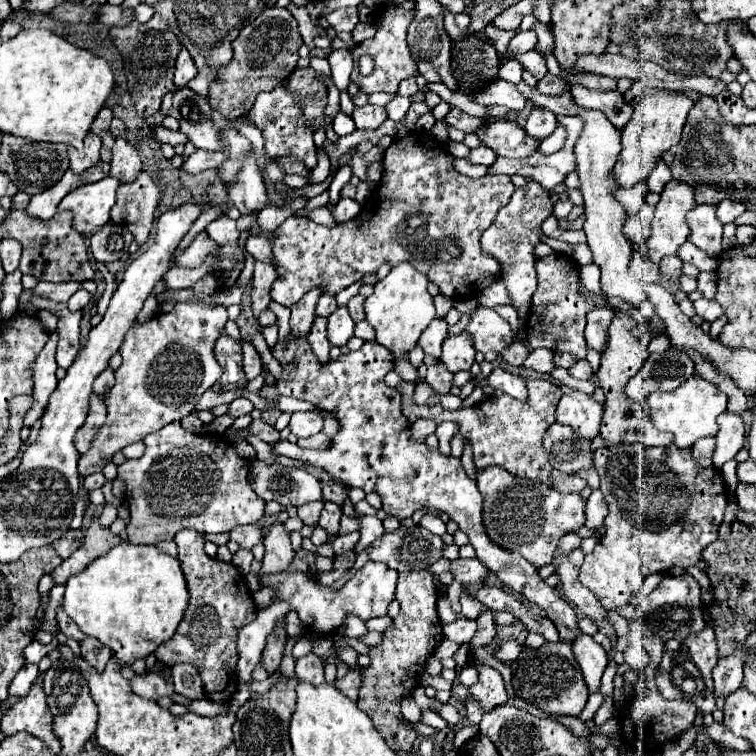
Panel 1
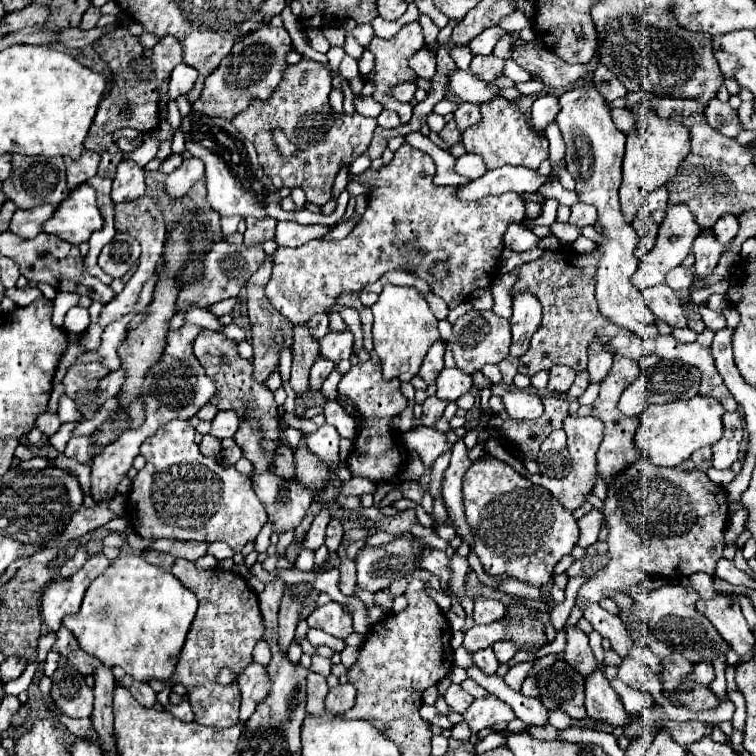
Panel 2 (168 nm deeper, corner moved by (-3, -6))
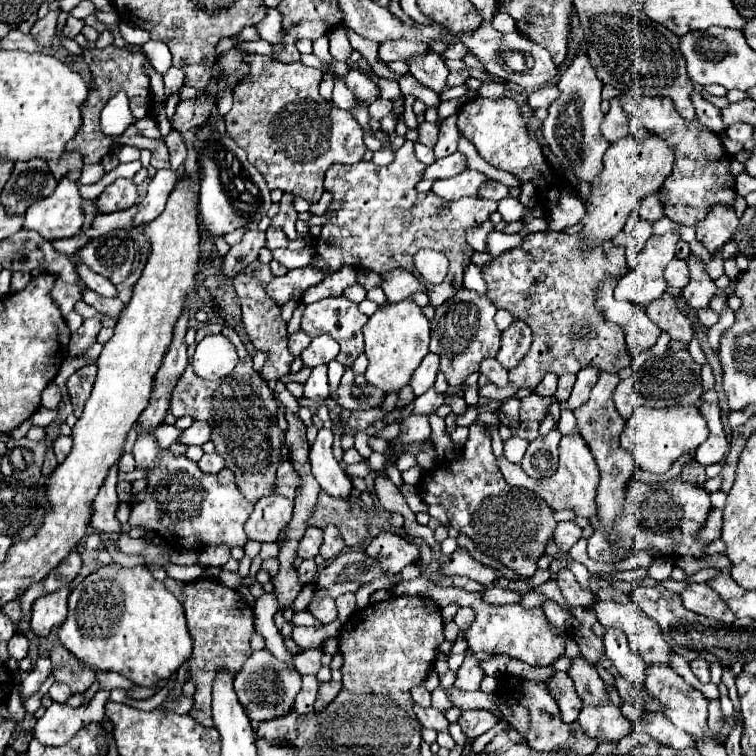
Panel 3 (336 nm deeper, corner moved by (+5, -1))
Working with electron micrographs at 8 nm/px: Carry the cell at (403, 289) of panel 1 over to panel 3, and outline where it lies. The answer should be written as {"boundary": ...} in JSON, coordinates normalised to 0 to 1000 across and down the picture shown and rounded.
{"boundary":[[[544,394],[501,405],[480,431],[483,468],[488,474],[488,484],[483,489],[485,505],[509,519],[528,519],[536,508],[541,508],[549,487],[567,466],[567,439],[567,423],[562,421],[557,405],[552,405]]]}

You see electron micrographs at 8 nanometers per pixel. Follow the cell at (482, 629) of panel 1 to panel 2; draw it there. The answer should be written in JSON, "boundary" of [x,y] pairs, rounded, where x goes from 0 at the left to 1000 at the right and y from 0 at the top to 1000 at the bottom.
{"boundary":[[[649,856],[626,864],[626,877],[628,877],[642,893],[652,893],[652,890],[657,888],[657,882],[660,882],[660,874],[657,874],[657,869],[655,869],[655,864],[652,864]]]}

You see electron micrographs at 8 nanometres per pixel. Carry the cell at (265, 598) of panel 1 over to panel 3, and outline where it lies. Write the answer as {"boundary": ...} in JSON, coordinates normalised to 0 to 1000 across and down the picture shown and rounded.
{"boundary":[[[501,704],[496,712],[488,714],[488,722],[483,725],[483,730],[491,738],[499,738],[507,749],[507,754],[512,754],[512,759],[522,759],[517,770],[517,775],[512,778],[519,786],[521,778],[530,770],[530,754],[554,741],[554,725],[541,717],[538,712],[520,706],[520,704]]]}

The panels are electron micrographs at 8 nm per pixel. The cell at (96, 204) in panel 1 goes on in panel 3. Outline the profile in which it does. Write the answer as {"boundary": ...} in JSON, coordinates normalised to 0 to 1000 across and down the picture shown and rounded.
{"boundary":[[[83,235],[65,262],[38,272],[30,302],[52,307],[60,317],[94,315],[107,304],[112,291],[107,270],[104,243]]]}

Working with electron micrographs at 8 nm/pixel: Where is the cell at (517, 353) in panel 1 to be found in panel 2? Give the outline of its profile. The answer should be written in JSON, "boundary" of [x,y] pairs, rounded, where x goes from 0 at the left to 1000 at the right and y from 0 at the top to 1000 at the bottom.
{"boundary":[[[668,472],[663,480],[660,480],[660,491],[663,491],[663,501],[665,501],[665,507],[671,507],[673,512],[676,512],[676,507],[679,507],[679,499],[684,496],[684,472]]]}

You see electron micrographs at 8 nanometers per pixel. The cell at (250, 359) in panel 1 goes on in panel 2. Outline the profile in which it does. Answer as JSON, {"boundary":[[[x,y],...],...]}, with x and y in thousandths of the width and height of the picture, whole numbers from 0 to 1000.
{"boundary":[[[353,343],[345,356],[337,358],[335,366],[329,366],[324,382],[327,382],[327,406],[329,406],[329,422],[332,422],[332,454],[337,462],[337,475],[335,475],[335,488],[337,488],[337,501],[340,504],[351,504],[369,483],[369,456],[364,454],[364,440],[369,433],[374,433],[374,448],[380,454],[380,459],[385,462],[388,456],[388,430],[353,398],[351,393],[351,377],[358,366],[358,356],[361,356],[361,345]]]}

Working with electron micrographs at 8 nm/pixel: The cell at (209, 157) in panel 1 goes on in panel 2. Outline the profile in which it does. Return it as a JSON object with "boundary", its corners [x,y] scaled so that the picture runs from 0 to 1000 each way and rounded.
{"boundary":[[[250,210],[250,213],[242,213],[242,218],[237,221],[237,224],[231,224],[229,229],[224,229],[221,231],[221,237],[218,237],[218,253],[221,253],[221,258],[229,263],[229,266],[234,266],[234,263],[239,263],[247,253],[250,253],[250,247],[258,242],[258,239],[263,239],[266,234],[271,231],[271,218],[263,213],[263,210]]]}

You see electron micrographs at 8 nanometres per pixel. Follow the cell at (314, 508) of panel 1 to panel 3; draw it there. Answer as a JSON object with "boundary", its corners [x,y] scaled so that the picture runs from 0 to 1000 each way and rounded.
{"boundary":[[[409,696],[401,714],[396,717],[396,735],[398,738],[417,738],[422,733],[422,722],[425,722],[425,698],[414,698]]]}

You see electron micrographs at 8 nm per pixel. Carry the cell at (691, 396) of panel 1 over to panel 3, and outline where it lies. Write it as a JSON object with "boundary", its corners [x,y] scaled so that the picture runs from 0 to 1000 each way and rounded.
{"boundary":[[[845,537],[829,556],[829,566],[821,574],[821,590],[837,601],[843,619],[864,627],[880,627],[903,598],[917,598],[925,587],[930,587],[935,574],[938,566],[930,548],[925,548],[925,537]]]}

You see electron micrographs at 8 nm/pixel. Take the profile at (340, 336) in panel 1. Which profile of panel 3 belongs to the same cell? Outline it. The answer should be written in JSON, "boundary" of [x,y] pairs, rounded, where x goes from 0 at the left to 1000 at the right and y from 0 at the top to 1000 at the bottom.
{"boundary":[[[425,442],[419,447],[411,450],[411,458],[403,460],[398,466],[398,476],[403,484],[417,487],[422,481],[435,481],[438,476],[443,476],[448,468],[448,458],[440,447],[435,447],[433,442]]]}

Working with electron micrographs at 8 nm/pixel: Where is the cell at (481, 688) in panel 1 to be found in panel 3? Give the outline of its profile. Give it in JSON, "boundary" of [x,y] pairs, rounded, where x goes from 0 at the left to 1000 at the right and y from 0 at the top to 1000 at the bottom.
{"boundary":[[[615,939],[607,947],[607,958],[610,966],[615,968],[615,974],[620,976],[631,976],[639,968],[644,968],[647,963],[652,963],[660,955],[660,950],[647,942],[647,939]]]}

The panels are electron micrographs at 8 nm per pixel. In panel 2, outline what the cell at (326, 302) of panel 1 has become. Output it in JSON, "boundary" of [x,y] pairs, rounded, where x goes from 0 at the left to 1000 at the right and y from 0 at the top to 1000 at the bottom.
{"boundary":[[[430,414],[414,417],[414,419],[409,422],[406,433],[409,433],[411,446],[414,446],[417,451],[422,451],[425,446],[430,446],[430,443],[435,440],[435,417],[430,417]]]}

